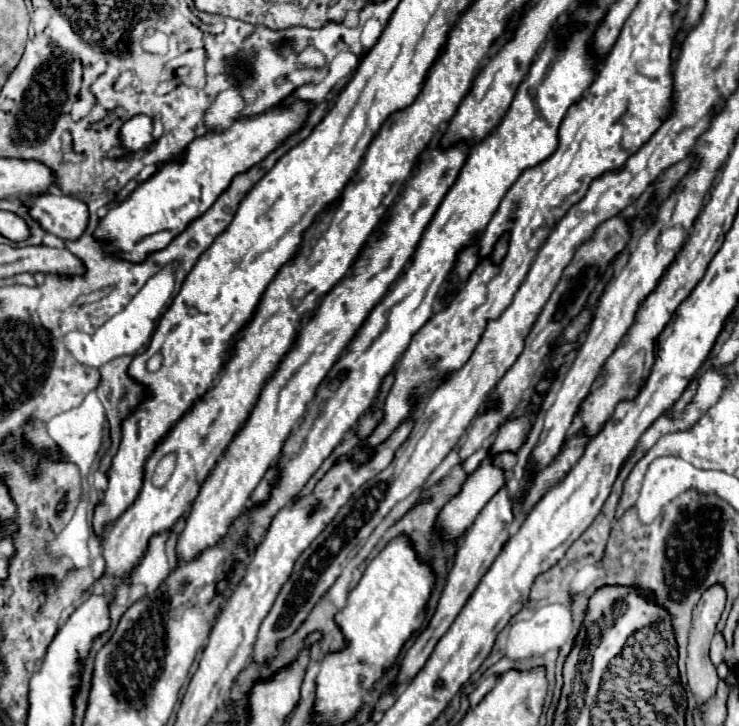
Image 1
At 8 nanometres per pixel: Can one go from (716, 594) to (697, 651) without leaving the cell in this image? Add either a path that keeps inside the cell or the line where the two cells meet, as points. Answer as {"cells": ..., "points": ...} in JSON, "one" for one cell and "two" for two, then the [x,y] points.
{"cells":"one","points":[[702,623]]}

